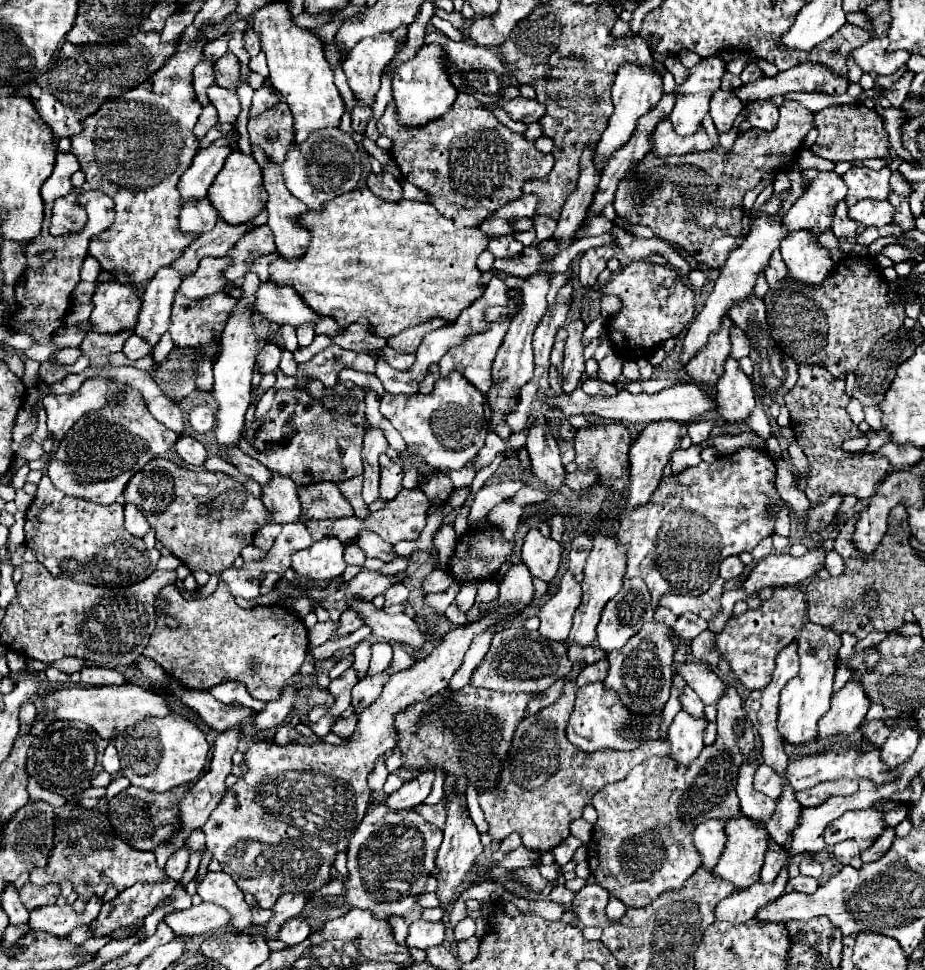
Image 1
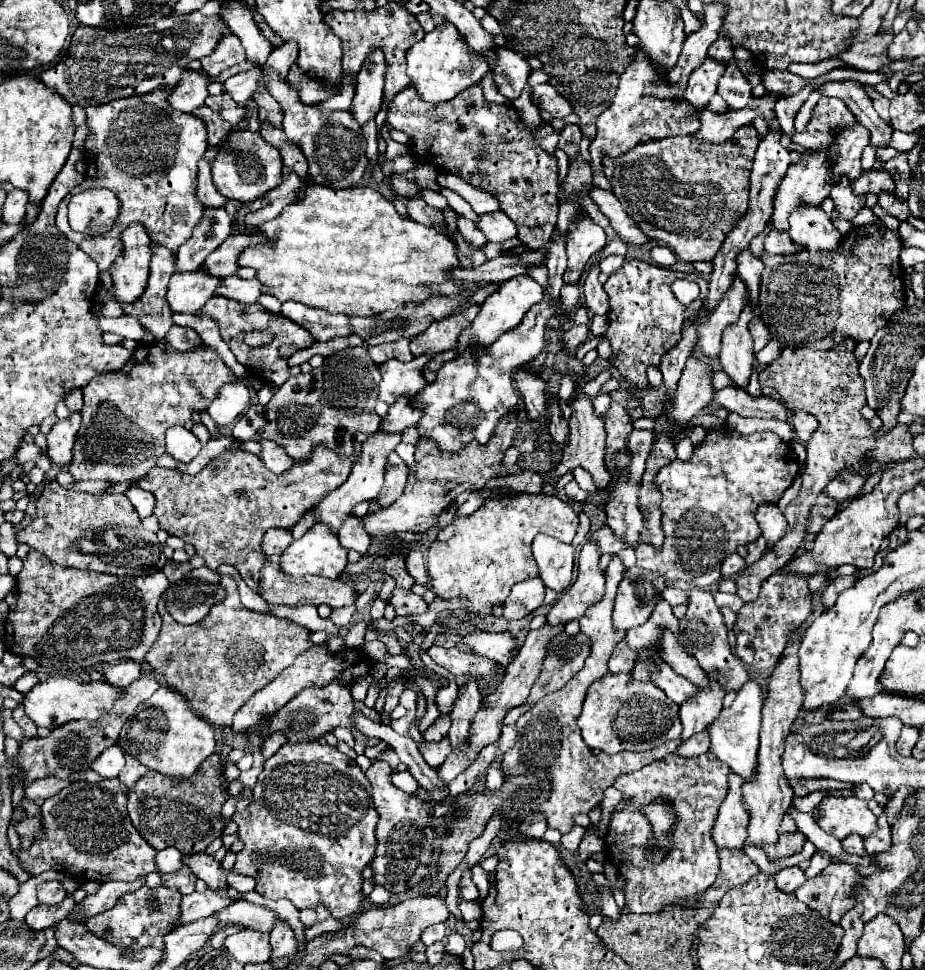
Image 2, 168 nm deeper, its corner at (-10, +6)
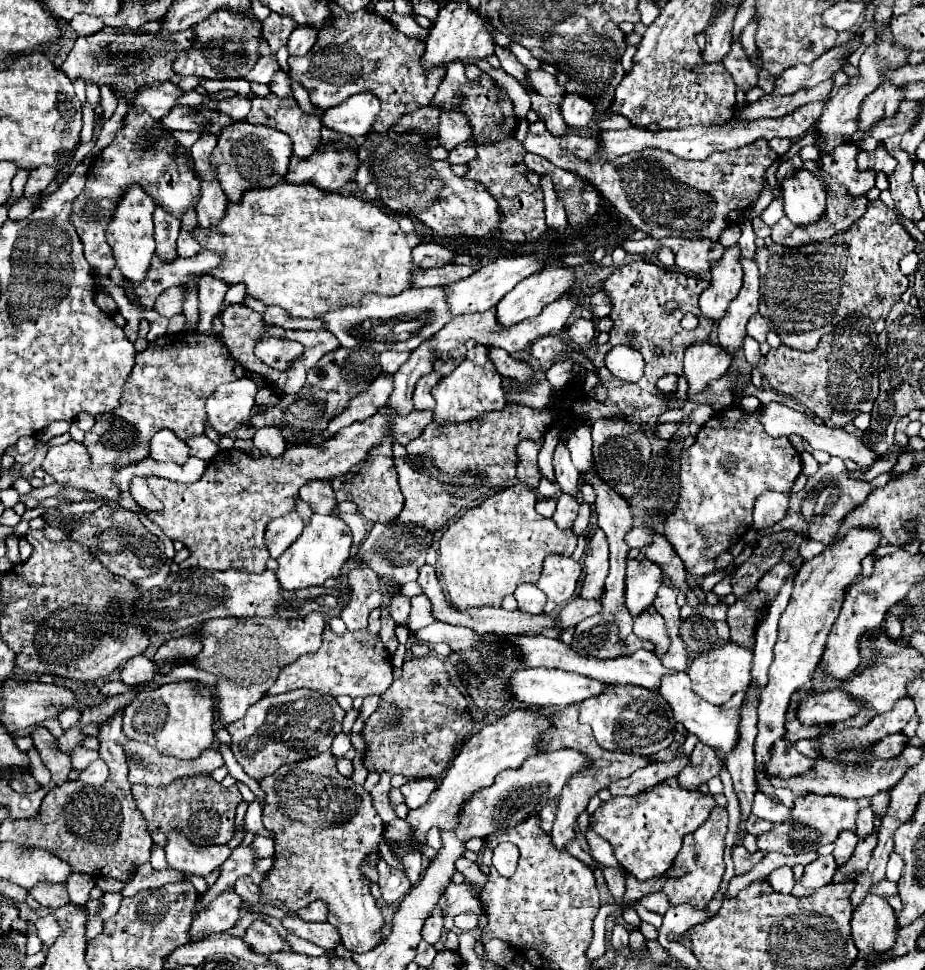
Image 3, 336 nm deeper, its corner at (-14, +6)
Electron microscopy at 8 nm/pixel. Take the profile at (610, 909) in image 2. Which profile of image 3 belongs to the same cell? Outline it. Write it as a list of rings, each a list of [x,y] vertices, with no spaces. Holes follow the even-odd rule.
[[[615,924],[613,926],[613,934],[611,934],[611,944],[615,950],[621,950],[623,946],[627,946],[629,942],[629,930],[623,924]]]

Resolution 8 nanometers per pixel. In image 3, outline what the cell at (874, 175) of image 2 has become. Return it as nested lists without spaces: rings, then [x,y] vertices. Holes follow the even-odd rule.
[[[879,146],[875,152],[861,150],[857,154],[857,170],[873,170],[875,174],[879,174],[879,172],[893,174],[895,166],[897,166],[897,160],[893,156],[889,156],[883,146]]]

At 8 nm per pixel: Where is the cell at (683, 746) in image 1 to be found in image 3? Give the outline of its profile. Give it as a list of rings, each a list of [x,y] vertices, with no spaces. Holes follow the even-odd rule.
[[[727,642],[719,648],[709,650],[707,654],[699,654],[697,658],[693,658],[691,666],[687,668],[687,674],[691,678],[691,688],[695,690],[695,694],[699,694],[703,700],[711,702],[711,704],[725,704],[735,692],[745,692],[749,688],[751,682],[751,658],[753,652],[747,648],[741,648],[733,642]]]

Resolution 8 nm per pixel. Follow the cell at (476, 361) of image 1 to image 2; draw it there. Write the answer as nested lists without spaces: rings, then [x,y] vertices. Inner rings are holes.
[[[523,274],[523,276],[515,276],[515,278],[499,284],[499,288],[497,288],[491,296],[487,296],[487,300],[483,302],[481,312],[477,314],[475,322],[471,324],[471,328],[467,328],[467,330],[461,334],[461,338],[459,338],[459,350],[455,350],[455,352],[457,352],[457,354],[463,354],[463,352],[469,348],[471,338],[477,338],[477,344],[479,344],[479,346],[489,346],[489,344],[495,342],[501,334],[505,334],[507,330],[515,328],[515,326],[523,320],[523,314],[527,314],[527,310],[529,310],[533,304],[541,302],[541,300],[543,300],[543,288],[541,288],[533,278],[529,278],[529,276],[525,276],[525,274]]]

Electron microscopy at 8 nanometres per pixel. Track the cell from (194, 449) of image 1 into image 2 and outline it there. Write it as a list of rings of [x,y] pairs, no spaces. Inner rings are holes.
[[[173,426],[165,432],[165,452],[175,458],[177,462],[191,462],[201,450],[199,440],[193,436],[191,430],[183,426]]]

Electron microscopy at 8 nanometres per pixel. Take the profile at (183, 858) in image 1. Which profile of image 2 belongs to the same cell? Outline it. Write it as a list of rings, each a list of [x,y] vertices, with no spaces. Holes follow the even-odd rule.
[[[167,848],[157,852],[155,856],[155,866],[159,872],[167,874],[167,872],[177,872],[183,864],[181,864],[181,852],[175,848]]]

